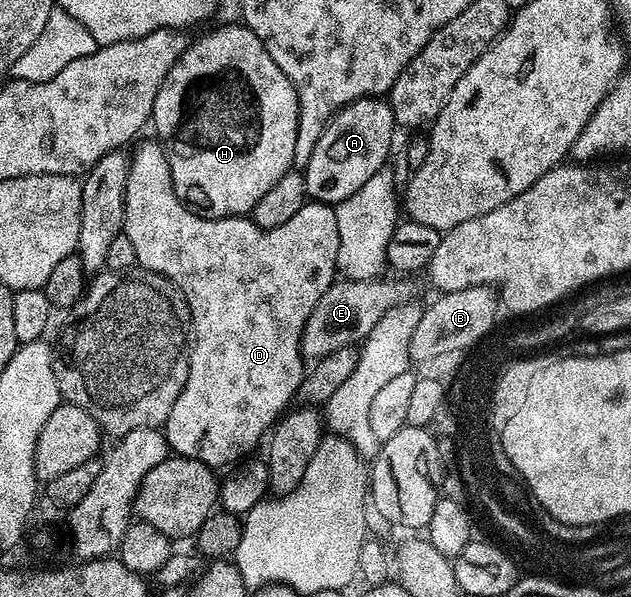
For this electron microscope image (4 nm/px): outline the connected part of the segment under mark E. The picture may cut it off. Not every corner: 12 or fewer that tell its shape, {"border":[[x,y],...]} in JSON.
{"border":[[378,279],[335,281],[316,301],[302,357],[354,347],[399,302]]}

